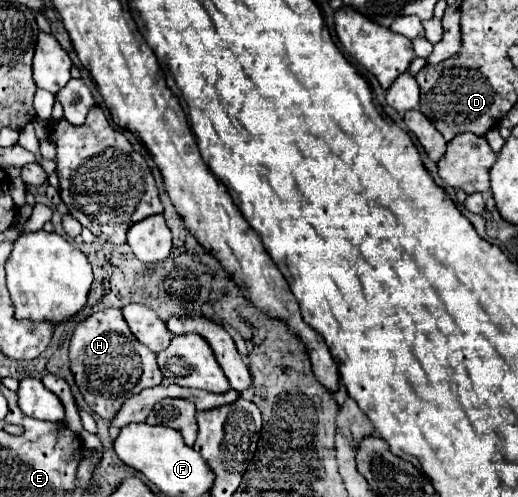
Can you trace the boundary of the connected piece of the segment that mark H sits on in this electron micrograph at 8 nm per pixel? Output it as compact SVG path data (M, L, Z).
M118 308L96 312L76 326L70 340L70 370L86 404L104 420L112 420L128 396L158 386L164 378L156 364L156 354L132 336Z

